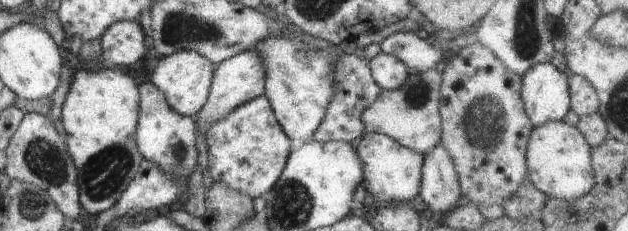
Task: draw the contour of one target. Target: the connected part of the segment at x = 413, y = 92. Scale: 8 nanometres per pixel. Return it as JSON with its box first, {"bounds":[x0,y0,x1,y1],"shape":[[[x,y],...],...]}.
{"bounds":[363,66,442,156],"shape":[[[434,66],[424,72],[411,72],[401,87],[383,90],[363,114],[366,132],[382,133],[393,138],[403,147],[411,148],[425,156],[441,142],[439,104],[442,79],[442,73]]]}

